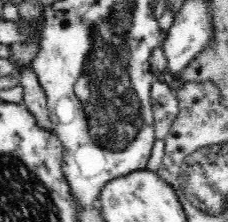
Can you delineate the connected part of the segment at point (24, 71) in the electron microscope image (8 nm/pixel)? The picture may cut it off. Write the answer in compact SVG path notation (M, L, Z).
M29 64L29 68L25 66L27 65L24 65L18 71L20 74L18 80L23 87L24 100L22 104L24 104L29 109L29 112L37 118L37 127L46 129L46 131L52 131L45 92L35 72L32 70L31 64Z

